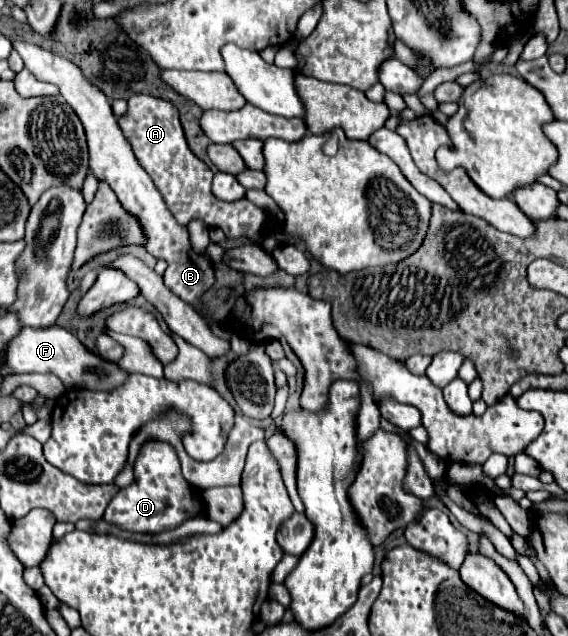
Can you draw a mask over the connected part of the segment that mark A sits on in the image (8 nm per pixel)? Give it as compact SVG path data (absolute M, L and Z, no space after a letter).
M133 95L129 101L129 109L123 117L119 117L119 125L123 135L133 147L135 157L139 159L141 167L149 173L155 187L163 195L167 207L175 215L181 225L187 225L191 219L199 217L205 221L207 227L219 227L227 237L247 237L255 239L261 235L261 225L265 221L265 213L247 199L237 203L219 201L211 193L211 169L199 161L191 149L187 147L185 133L179 121L179 111L163 99L151 95Z

